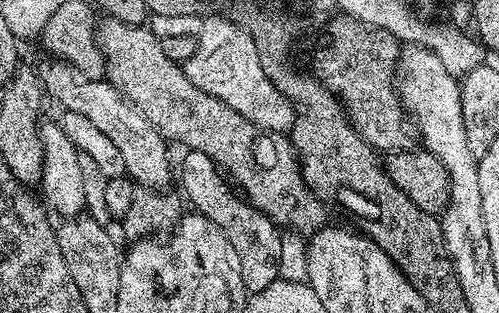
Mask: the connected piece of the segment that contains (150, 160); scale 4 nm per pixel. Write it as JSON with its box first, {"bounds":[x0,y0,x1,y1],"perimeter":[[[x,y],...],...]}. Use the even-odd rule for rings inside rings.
{"bounds":[38,61,174,189],"perimeter":[[[48,61],[44,68],[39,68],[38,78],[49,100],[57,99],[64,111],[82,113],[94,121],[94,126],[102,129],[110,141],[122,153],[124,169],[133,183],[144,189],[160,189],[168,178],[173,178],[174,167],[168,164],[169,144],[146,117],[138,110],[119,89],[104,79],[85,79],[81,71],[71,67],[69,63]]]}

